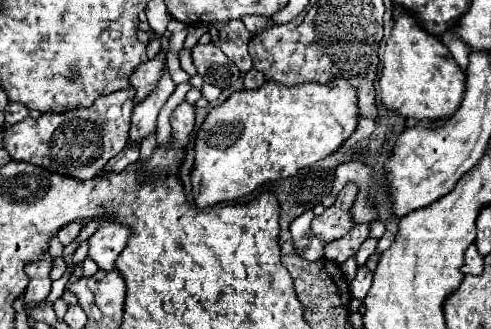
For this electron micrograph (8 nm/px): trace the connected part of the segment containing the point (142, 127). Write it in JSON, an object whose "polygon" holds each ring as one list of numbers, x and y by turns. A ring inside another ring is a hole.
{"polygon":[[165,72,159,80,159,86,135,106,133,110,133,120,131,120,131,130,129,130,129,142,141,144,149,134,157,132,157,116,167,98,173,94,175,84]]}

